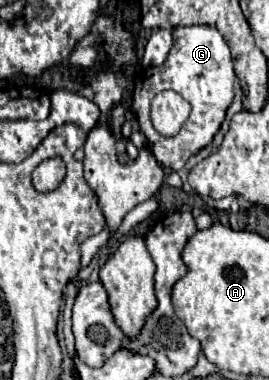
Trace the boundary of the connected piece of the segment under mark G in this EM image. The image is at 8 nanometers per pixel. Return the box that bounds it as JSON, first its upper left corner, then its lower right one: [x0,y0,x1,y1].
[132,24,236,172]

